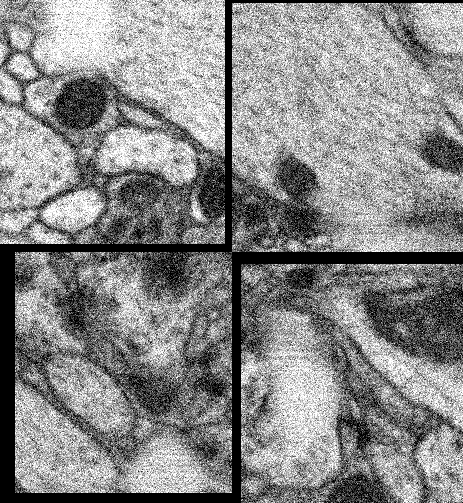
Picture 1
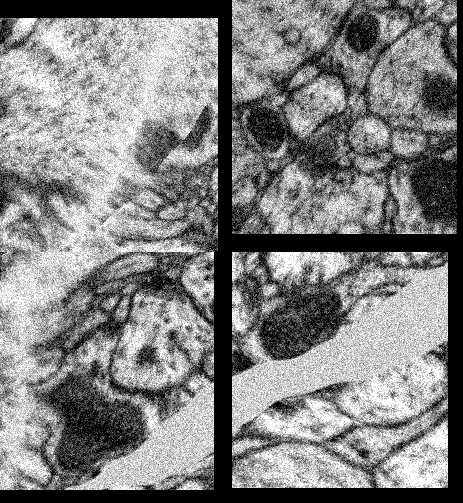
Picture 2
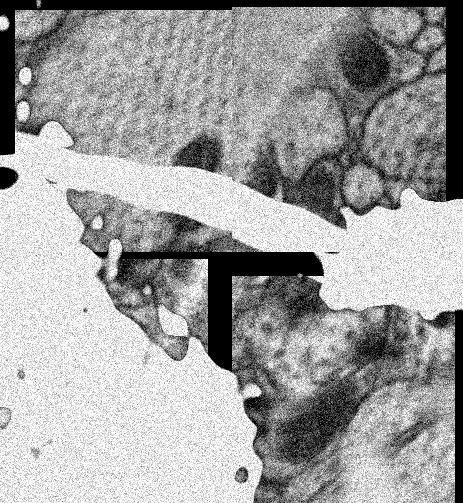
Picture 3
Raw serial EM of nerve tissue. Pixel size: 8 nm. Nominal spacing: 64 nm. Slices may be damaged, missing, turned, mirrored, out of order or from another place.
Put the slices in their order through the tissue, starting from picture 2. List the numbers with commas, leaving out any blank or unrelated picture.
2, 3, 1

